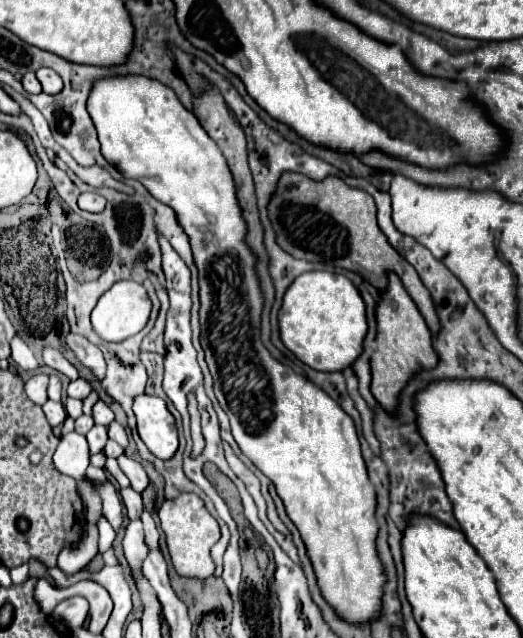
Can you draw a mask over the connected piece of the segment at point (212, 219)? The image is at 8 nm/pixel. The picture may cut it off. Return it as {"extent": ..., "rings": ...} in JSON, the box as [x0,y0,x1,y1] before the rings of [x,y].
{"extent":[86,74,386,622],"rings":[[[138,74],[100,78],[90,90],[86,110],[96,126],[102,156],[116,166],[124,178],[142,182],[154,198],[174,208],[178,222],[190,236],[200,278],[200,340],[214,376],[214,394],[230,418],[234,440],[252,464],[274,482],[290,520],[302,534],[324,598],[348,622],[370,622],[378,616],[386,576],[374,544],[378,534],[374,518],[376,492],[366,474],[356,428],[352,418],[324,390],[274,360],[260,342],[260,312],[264,300],[254,276],[254,256],[244,244],[246,222],[236,200],[234,178],[222,152],[196,116],[182,106],[174,90],[152,78]]]}

